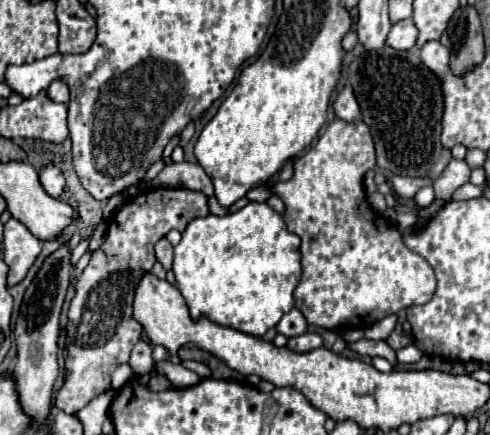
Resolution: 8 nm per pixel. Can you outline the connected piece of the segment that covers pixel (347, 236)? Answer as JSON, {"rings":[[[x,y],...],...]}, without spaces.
{"rings":[[[334,119],[318,137],[316,145],[294,161],[294,177],[290,181],[276,181],[248,191],[248,199],[260,203],[270,199],[272,195],[278,195],[286,205],[284,221],[288,225],[288,231],[294,231],[302,239],[302,279],[294,291],[294,299],[296,309],[302,311],[310,325],[318,325],[324,329],[366,329],[376,321],[398,313],[400,309],[406,309],[410,305],[424,305],[432,299],[436,277],[428,261],[412,253],[404,245],[402,233],[392,227],[382,215],[374,213],[366,201],[362,181],[364,173],[374,165],[374,143],[364,121],[358,119],[348,123],[342,119]]]}

